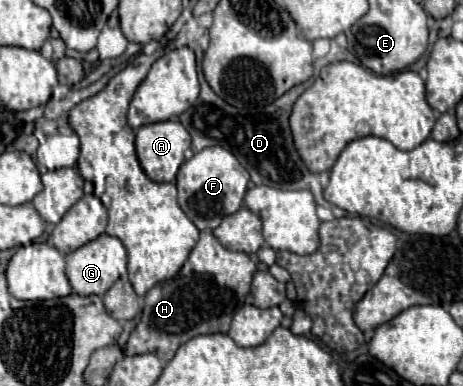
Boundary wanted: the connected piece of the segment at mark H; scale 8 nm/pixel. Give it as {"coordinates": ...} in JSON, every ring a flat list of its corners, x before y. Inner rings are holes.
{"coordinates":[[210,230,200,232,198,244,192,248,186,264,176,278,156,284,144,298,144,310,138,326,130,334,126,354,152,352,168,362,180,344,198,334,228,332,232,316,246,302,256,264,244,252,232,252,218,244]]}

